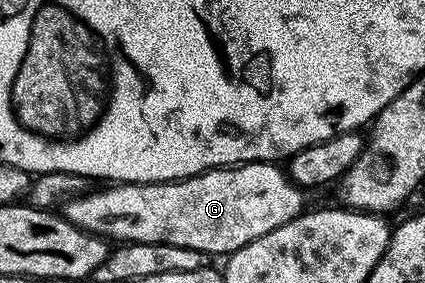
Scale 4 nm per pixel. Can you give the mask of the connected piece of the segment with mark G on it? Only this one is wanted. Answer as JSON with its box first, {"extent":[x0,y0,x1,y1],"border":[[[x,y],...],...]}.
{"extent":[62,162,305,256],"border":[[[246,162],[227,168],[213,168],[196,175],[195,178],[182,178],[178,182],[125,182],[108,184],[105,190],[93,194],[81,193],[67,203],[62,210],[63,217],[89,234],[99,234],[113,243],[157,242],[158,244],[178,244],[182,248],[194,248],[209,256],[233,254],[238,248],[274,232],[282,224],[305,213],[305,191],[288,179],[279,165],[270,162]]]}

